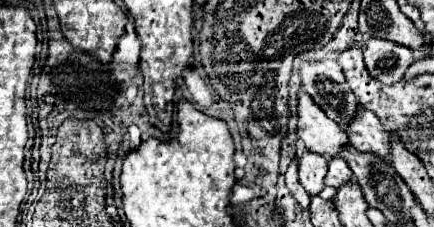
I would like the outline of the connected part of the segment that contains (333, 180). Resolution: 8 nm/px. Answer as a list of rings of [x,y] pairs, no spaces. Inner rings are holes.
[[[333,157],[329,163],[329,173],[327,173],[327,185],[339,189],[341,185],[347,185],[353,181],[353,173],[347,167],[347,163],[341,157]]]

